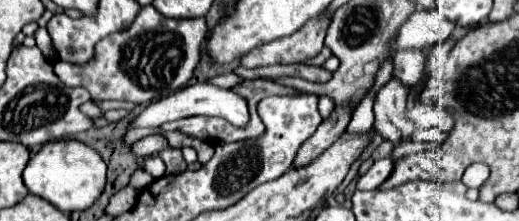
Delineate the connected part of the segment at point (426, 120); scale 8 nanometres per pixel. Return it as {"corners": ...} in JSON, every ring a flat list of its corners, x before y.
{"corners":[[414,105,406,109,406,117,412,119,420,129,438,127,442,131,450,131,454,127,454,119,446,109,436,109,434,105]]}

